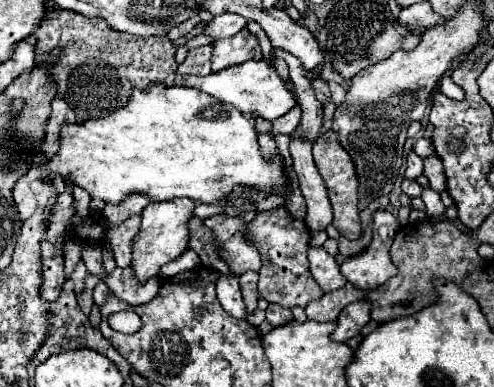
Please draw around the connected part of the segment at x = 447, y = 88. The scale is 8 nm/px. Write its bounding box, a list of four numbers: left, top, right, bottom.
[440,76,464,100]

